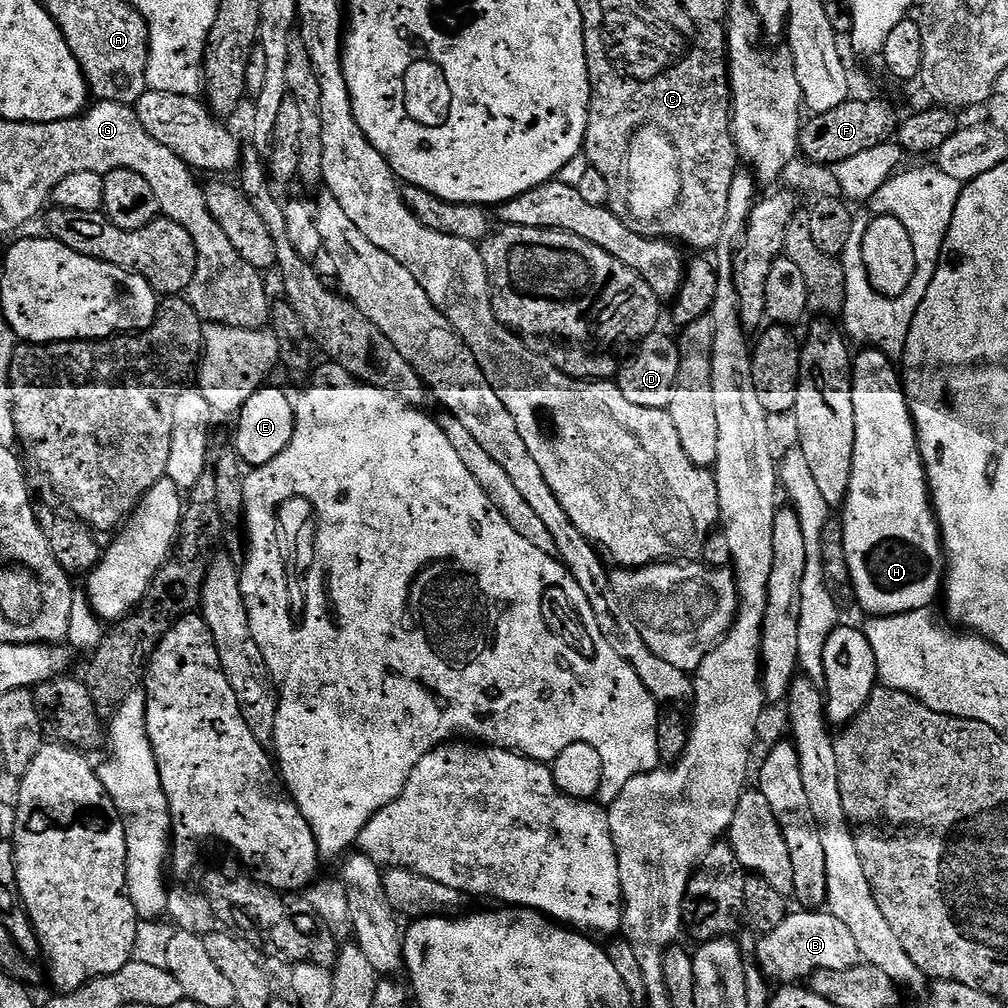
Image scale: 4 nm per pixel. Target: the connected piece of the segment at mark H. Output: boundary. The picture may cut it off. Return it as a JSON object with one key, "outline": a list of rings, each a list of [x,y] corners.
{"outline":[[[876,348],[857,351],[852,361],[852,393],[854,466],[850,474],[850,490],[842,505],[842,523],[844,553],[852,575],[855,603],[860,603],[872,616],[897,616],[910,610],[932,608],[942,592],[946,557],[928,490],[928,475],[920,457],[920,443],[916,440],[916,424],[894,360]]]}

